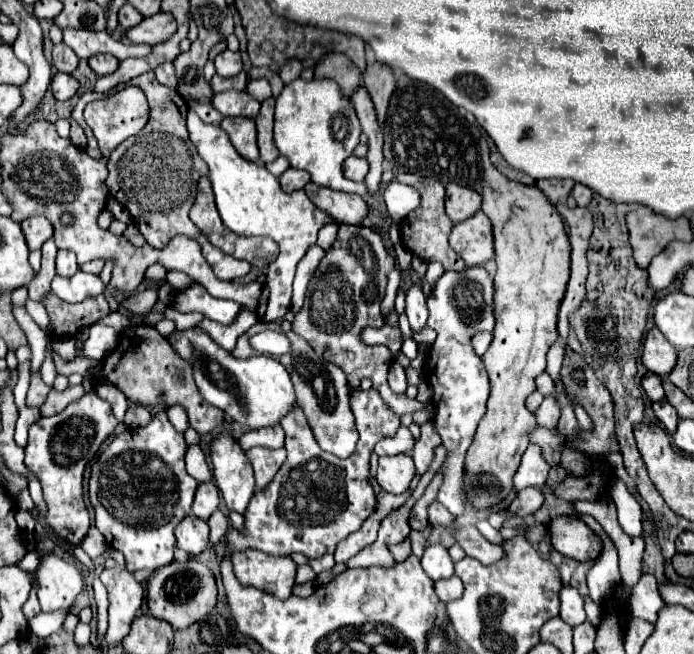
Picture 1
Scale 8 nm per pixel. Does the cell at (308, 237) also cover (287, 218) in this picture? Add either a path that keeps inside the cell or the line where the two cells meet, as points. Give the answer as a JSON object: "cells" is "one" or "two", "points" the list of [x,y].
{"cells":"one","points":[[297,234],[285,231]]}

